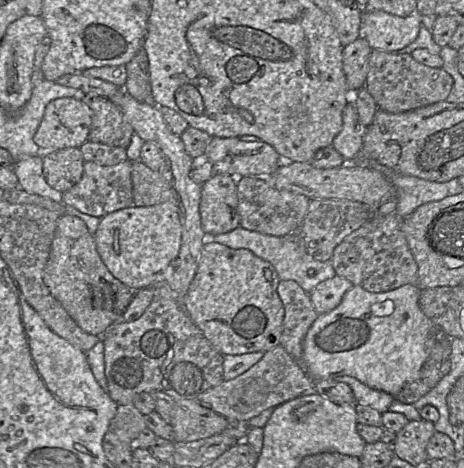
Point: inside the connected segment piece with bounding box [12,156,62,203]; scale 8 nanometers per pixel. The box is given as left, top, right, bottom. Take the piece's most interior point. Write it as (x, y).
(29, 171)

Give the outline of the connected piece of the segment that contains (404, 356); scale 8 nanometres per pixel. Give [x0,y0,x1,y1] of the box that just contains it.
[301,284,435,397]

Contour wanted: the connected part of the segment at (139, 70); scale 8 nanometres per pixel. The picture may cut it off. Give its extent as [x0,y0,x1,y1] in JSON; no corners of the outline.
[125,47,153,103]

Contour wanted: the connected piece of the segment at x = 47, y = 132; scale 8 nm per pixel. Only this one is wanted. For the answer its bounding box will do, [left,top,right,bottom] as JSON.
[33,98,91,152]

